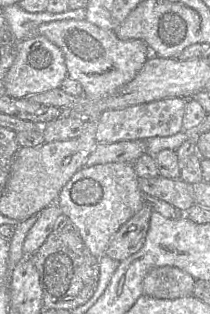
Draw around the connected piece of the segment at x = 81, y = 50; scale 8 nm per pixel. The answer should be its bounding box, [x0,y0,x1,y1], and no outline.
[37,20,152,100]

